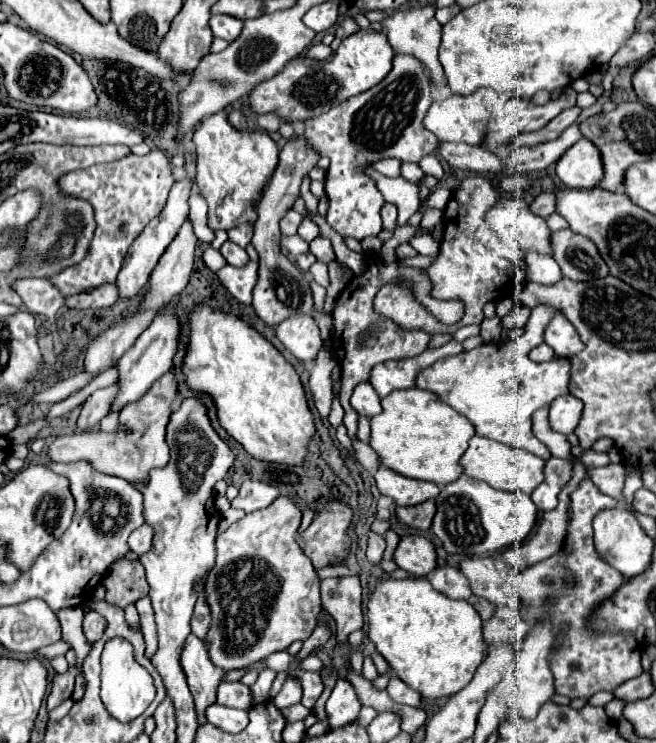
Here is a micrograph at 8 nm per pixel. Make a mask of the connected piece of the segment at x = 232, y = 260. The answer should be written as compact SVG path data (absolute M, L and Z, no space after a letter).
M226 240L226 242L220 246L220 252L222 252L222 256L226 258L226 262L232 264L232 266L244 266L244 264L248 262L246 250L240 248L238 244L230 242L230 240Z

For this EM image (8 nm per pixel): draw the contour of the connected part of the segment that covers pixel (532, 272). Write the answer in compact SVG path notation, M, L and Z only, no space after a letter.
M524 252L524 256L526 256L526 264L528 264L526 278L530 282L554 284L562 278L560 266L556 264L556 260L552 256L542 256L540 252Z

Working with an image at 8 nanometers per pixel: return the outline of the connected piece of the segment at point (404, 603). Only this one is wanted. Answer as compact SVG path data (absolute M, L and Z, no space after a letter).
M390 578L376 584L368 600L368 638L374 642L376 650L386 658L394 674L404 680L410 688L418 690L422 696L428 698L448 698L460 692L472 680L476 668L484 658L480 614L466 600L452 600L442 592L436 592L426 578Z

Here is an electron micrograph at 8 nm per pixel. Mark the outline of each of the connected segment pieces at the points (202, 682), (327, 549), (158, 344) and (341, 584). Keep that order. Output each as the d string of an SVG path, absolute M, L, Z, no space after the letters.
M190 634L182 646L180 652L180 666L184 670L186 682L190 686L190 692L196 702L196 714L198 722L204 724L206 706L216 702L216 688L220 686L226 672L222 668L216 668L206 652L206 644Z
M330 502L324 512L316 514L304 534L298 536L300 548L316 568L340 564L348 550L350 538L346 534L352 520L352 510L344 502Z
M162 312L140 334L140 338L136 340L136 344L120 358L120 362L116 366L118 368L118 380L116 380L118 394L116 394L116 400L110 406L110 412L120 412L120 408L124 404L130 404L130 402L140 400L140 396L144 396L148 392L148 388L162 374L166 374L170 370L172 356L174 356L176 344L178 344L178 330L180 330L180 326L178 326L178 320L176 320L174 312Z
M358 574L322 580L322 606L336 622L336 638L340 644L346 644L348 634L364 624Z

